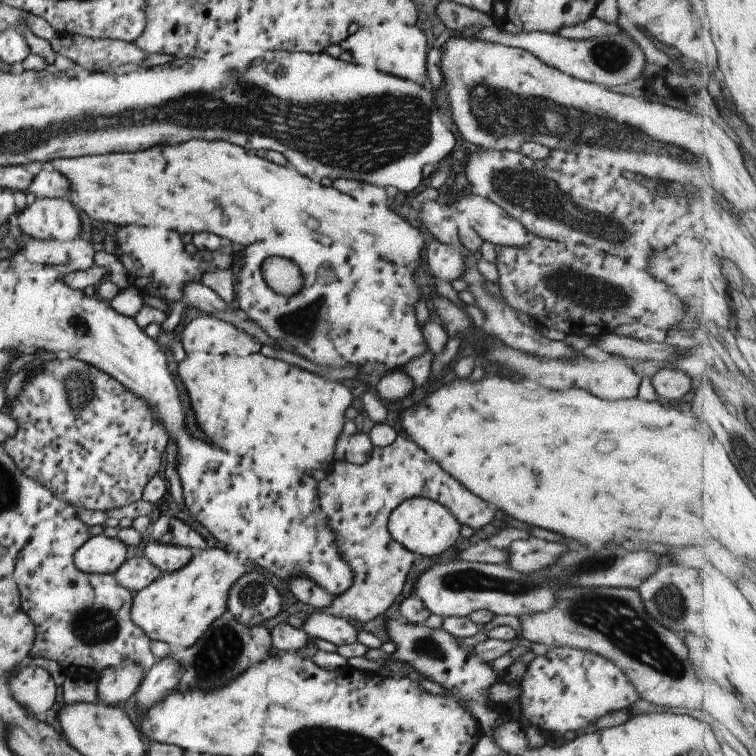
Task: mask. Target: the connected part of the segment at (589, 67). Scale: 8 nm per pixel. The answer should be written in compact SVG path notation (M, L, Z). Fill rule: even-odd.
M492 26L492 42L528 50L530 54L540 58L544 64L554 66L576 79L595 83L606 89L613 86L624 86L642 77L644 65L648 63L642 48L626 34L614 35L609 32L606 36L598 36L592 40L571 40L558 36L556 32L544 34L544 30L540 30L540 32L530 32L530 34L528 32L510 34L510 32L502 32L496 26Z

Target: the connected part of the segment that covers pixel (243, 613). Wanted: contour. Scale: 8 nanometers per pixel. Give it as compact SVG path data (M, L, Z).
M244 574L227 595L227 612L240 625L253 628L281 612L282 600L272 582L260 574Z

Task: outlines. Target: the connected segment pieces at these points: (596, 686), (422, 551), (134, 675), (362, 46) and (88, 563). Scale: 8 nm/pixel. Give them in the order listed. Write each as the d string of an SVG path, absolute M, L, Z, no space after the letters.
M555 647L546 652L544 656L536 656L527 665L520 685L522 691L519 697L520 707L522 707L521 722L525 726L538 730L547 744L552 744L558 738L569 737L577 731L580 732L588 726L593 726L597 720L607 714L624 710L624 708L632 711L636 701L641 700L639 691L616 664L598 654L569 647Z
M425 497L404 500L392 513L387 522L388 534L392 541L399 543L406 551L434 558L453 548L460 538L461 526L452 514L438 502Z
M131 661L108 668L96 681L98 703L110 707L124 706L139 688L144 674L146 671Z
M397 22L386 28L382 26L362 28L342 44L342 49L350 53L358 64L364 64L364 67L376 68L378 72L382 70L392 76L398 74L398 78L412 80L416 84L426 82L428 42L422 30L416 26L405 26Z
M92 536L74 555L74 566L87 574L115 574L126 561L127 547L118 538Z

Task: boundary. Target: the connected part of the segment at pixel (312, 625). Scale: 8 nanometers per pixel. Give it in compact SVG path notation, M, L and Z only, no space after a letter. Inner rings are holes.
M329 611L316 612L303 622L302 629L309 638L328 641L337 647L357 642L357 630L348 620L334 617Z

